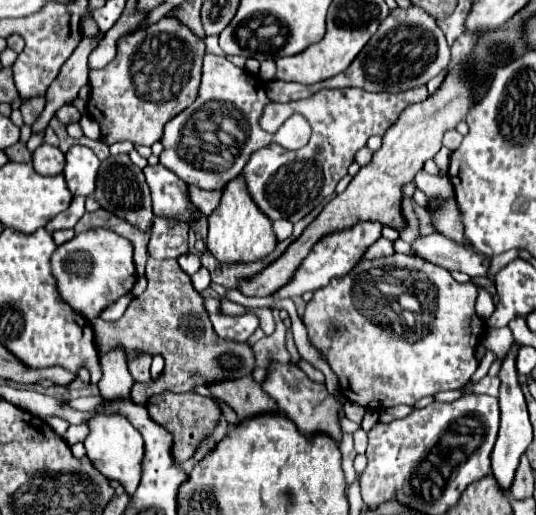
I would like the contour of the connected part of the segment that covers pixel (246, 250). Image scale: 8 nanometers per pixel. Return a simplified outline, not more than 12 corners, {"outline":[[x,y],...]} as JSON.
{"outline":[[226,185],[208,217],[206,247],[220,263],[252,263],[276,235],[242,185]]}

